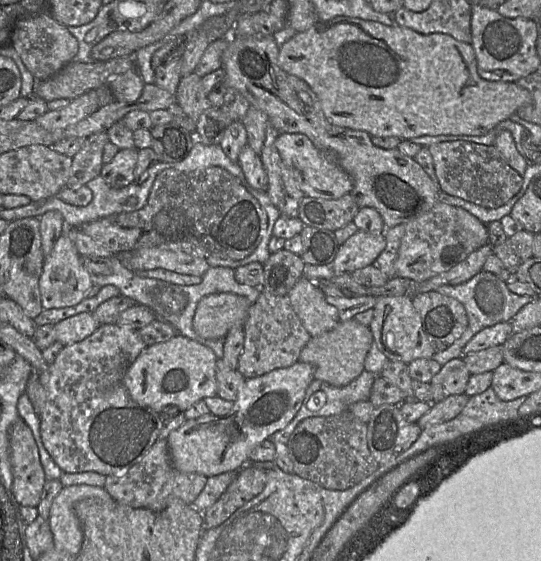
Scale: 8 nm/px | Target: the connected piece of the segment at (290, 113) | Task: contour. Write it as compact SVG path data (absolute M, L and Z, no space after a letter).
M254 34L230 38L222 55L224 80L216 84L206 95L208 103L216 108L224 104L228 88L239 91L255 107L266 113L269 126L278 133L300 133L306 135L322 153L332 157L353 181L352 196L359 208L372 207L381 215L386 228L405 224L411 219L431 210L440 201L440 186L435 184L425 170L413 158L402 154L398 148L383 149L375 146L366 131L353 130L331 124L325 117L317 95L308 84L297 76L288 74L277 64L279 46L273 35Z

